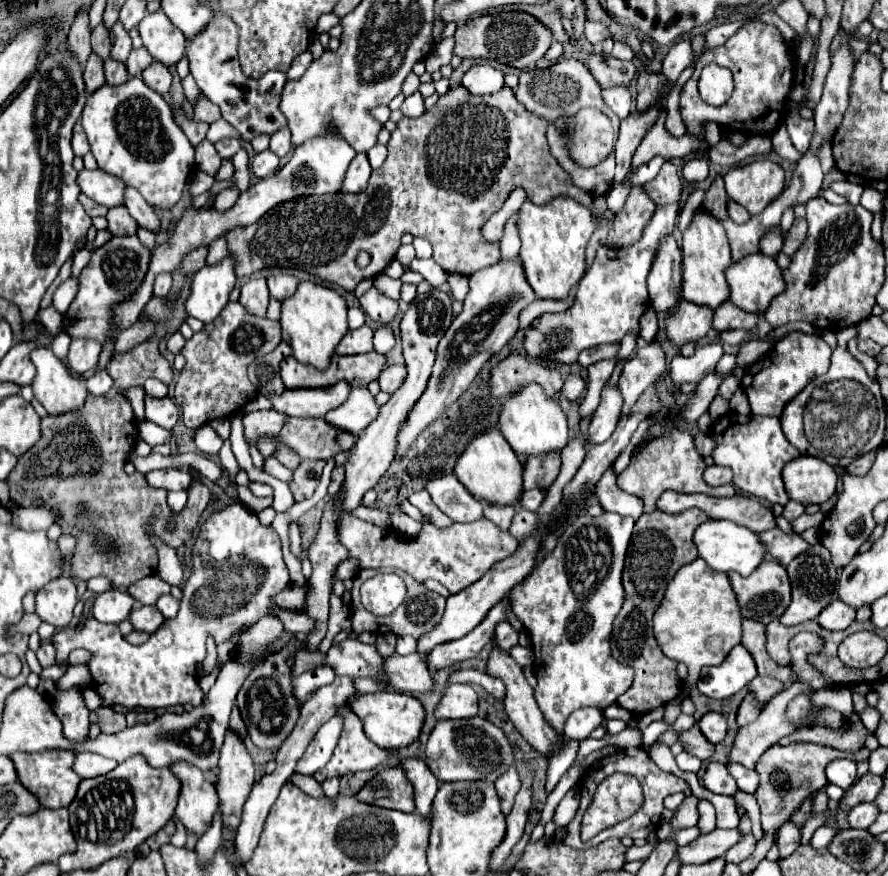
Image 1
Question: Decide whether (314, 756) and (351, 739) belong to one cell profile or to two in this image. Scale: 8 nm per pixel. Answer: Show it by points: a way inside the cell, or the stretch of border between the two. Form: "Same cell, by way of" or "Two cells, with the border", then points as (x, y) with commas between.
Two cells, with the border (313, 776), (330, 761), (341, 736), (344, 716)

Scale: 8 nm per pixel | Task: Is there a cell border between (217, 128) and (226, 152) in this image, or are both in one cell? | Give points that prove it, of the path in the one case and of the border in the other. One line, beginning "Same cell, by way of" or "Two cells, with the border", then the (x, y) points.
Two cells, with the border (215, 144), (223, 139), (239, 139)

